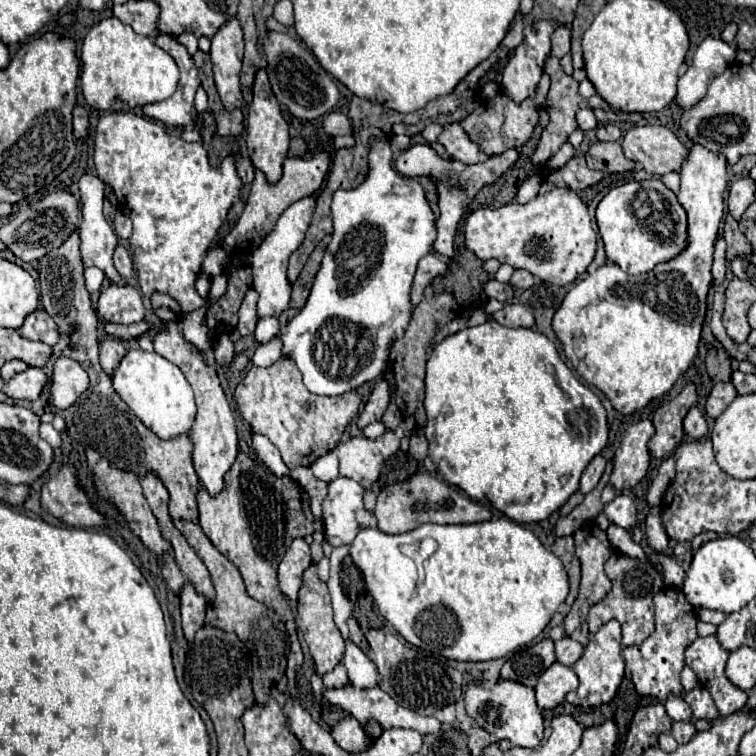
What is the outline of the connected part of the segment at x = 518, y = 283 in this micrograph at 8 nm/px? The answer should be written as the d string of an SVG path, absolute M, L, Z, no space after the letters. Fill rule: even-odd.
M514 270L512 278L510 278L510 284L512 284L514 288L526 290L526 288L530 288L530 286L534 284L534 276L532 276L530 272L526 272L526 270Z

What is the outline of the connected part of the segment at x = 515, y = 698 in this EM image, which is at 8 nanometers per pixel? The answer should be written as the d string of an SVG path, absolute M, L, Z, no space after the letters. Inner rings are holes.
M498 680L492 688L470 684L464 692L464 702L466 702L466 712L476 720L476 724L482 726L486 732L494 734L498 740L506 738L516 746L536 748L544 736L544 720L542 712L536 706L534 690L524 684L510 680Z

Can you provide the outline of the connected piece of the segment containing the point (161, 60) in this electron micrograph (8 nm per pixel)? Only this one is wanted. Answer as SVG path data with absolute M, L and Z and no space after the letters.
M104 18L90 28L82 42L80 88L86 102L96 110L130 112L136 106L162 102L178 86L178 66L172 56L158 48L152 38L136 34L118 18Z

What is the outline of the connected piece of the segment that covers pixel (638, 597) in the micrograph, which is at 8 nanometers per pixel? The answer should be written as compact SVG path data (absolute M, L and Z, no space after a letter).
M614 552L606 562L606 574L612 580L612 590L608 596L590 608L588 628L590 632L598 632L602 624L616 618L622 624L622 648L632 644L642 644L654 632L654 608L652 598L662 588L662 576L656 572L650 560L636 560L622 552Z

